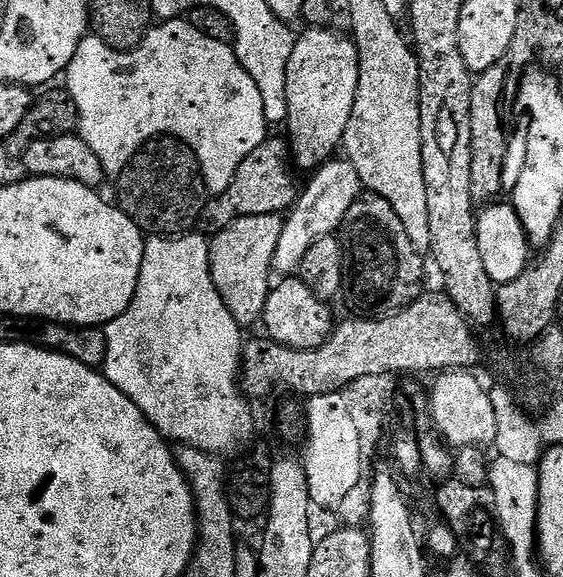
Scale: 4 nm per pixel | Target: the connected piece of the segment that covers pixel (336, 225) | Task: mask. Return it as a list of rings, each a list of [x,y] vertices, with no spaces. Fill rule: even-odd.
[[[346,158],[328,160],[326,164],[314,169],[312,176],[315,177],[308,182],[304,192],[302,189],[298,193],[295,207],[290,209],[289,215],[284,219],[281,238],[275,251],[273,268],[276,273],[298,273],[299,264],[305,258],[305,250],[309,250],[309,246],[313,246],[313,242],[321,238],[336,235],[343,227],[345,214],[349,214],[349,206],[353,206],[355,199],[364,191],[357,170]]]

